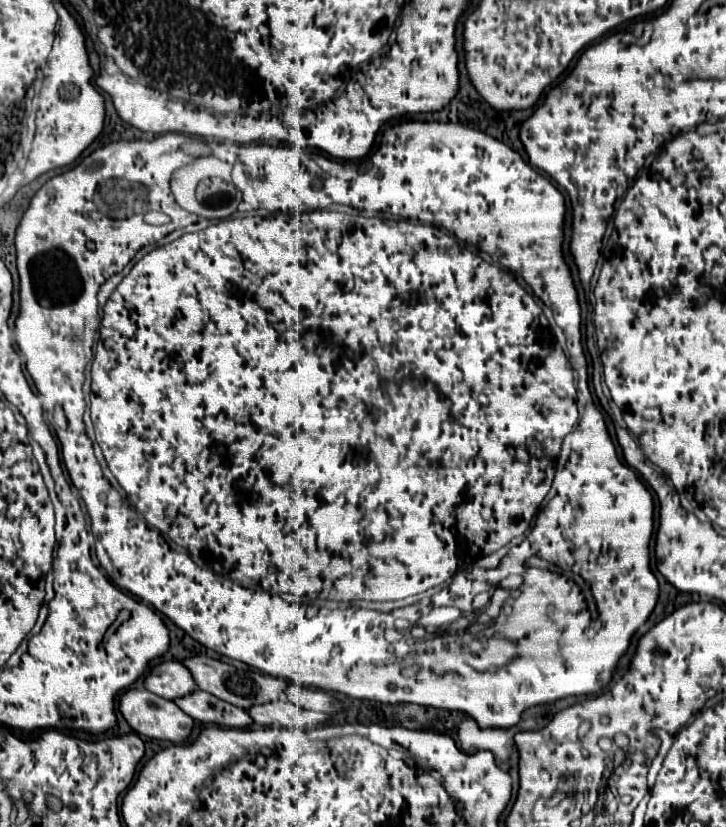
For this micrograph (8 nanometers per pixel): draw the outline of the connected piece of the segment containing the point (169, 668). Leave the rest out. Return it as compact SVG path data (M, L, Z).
M162 661L152 667L144 677L144 687L164 699L176 699L196 691L190 671L178 661Z

